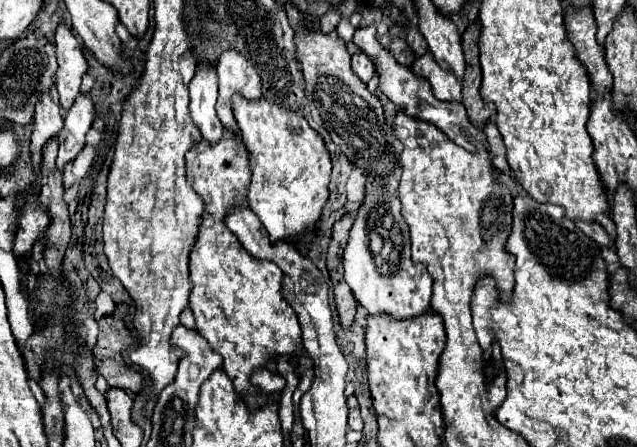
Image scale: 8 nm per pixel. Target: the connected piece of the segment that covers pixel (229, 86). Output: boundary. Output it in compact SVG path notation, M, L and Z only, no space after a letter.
M236 49L222 51L222 55L216 63L216 71L218 71L218 77L220 77L220 95L218 95L218 103L216 103L218 119L234 135L242 137L240 131L238 131L236 119L232 115L232 109L230 109L232 95L242 93L246 99L260 97L262 95L260 75L254 69L254 65Z

